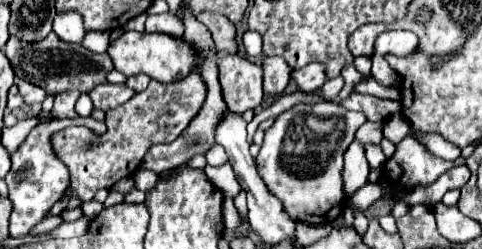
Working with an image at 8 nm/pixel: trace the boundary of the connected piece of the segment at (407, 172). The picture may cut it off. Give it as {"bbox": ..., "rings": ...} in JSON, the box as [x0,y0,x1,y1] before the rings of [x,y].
{"bbox":[384,136,463,190],"rings":[[[408,136],[396,146],[396,154],[390,160],[386,160],[384,170],[392,186],[406,186],[406,190],[412,190],[414,186],[434,182],[440,174],[444,174],[452,166],[463,164],[462,158],[446,162],[430,154],[424,146],[416,142],[414,136]]]}

